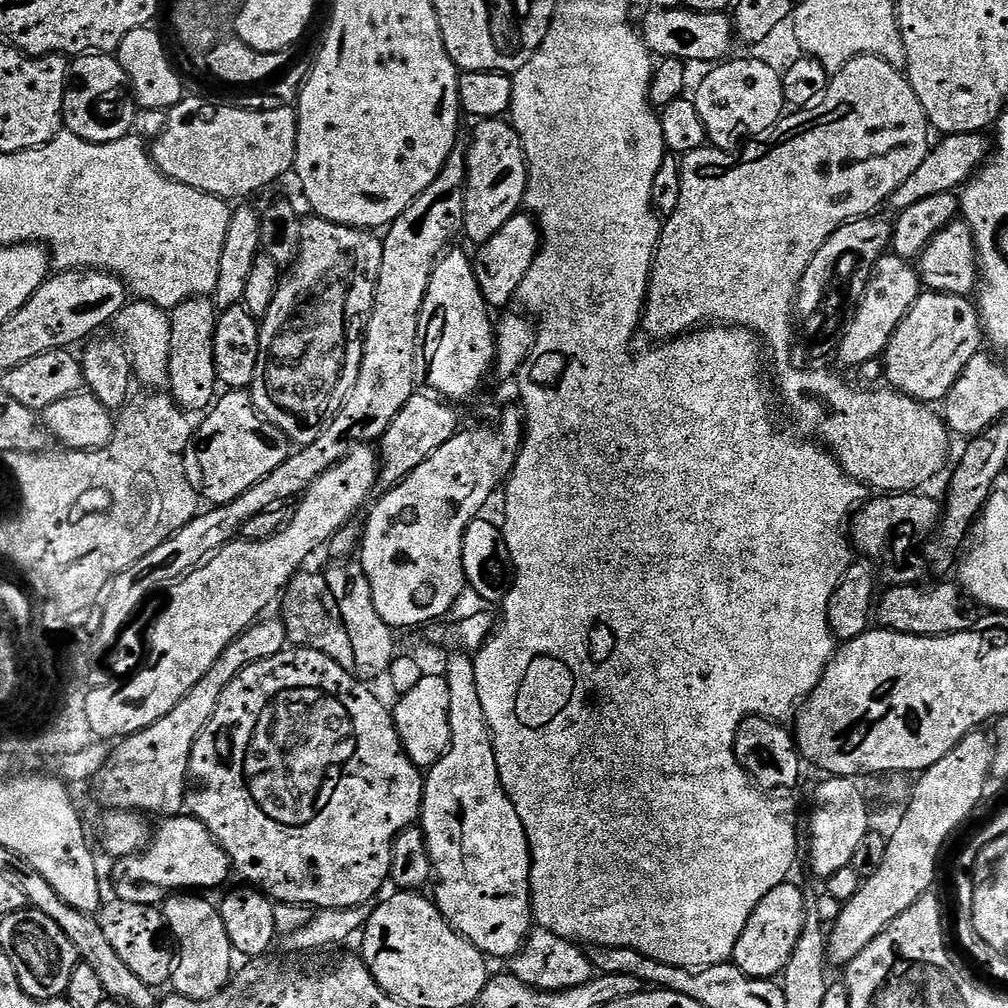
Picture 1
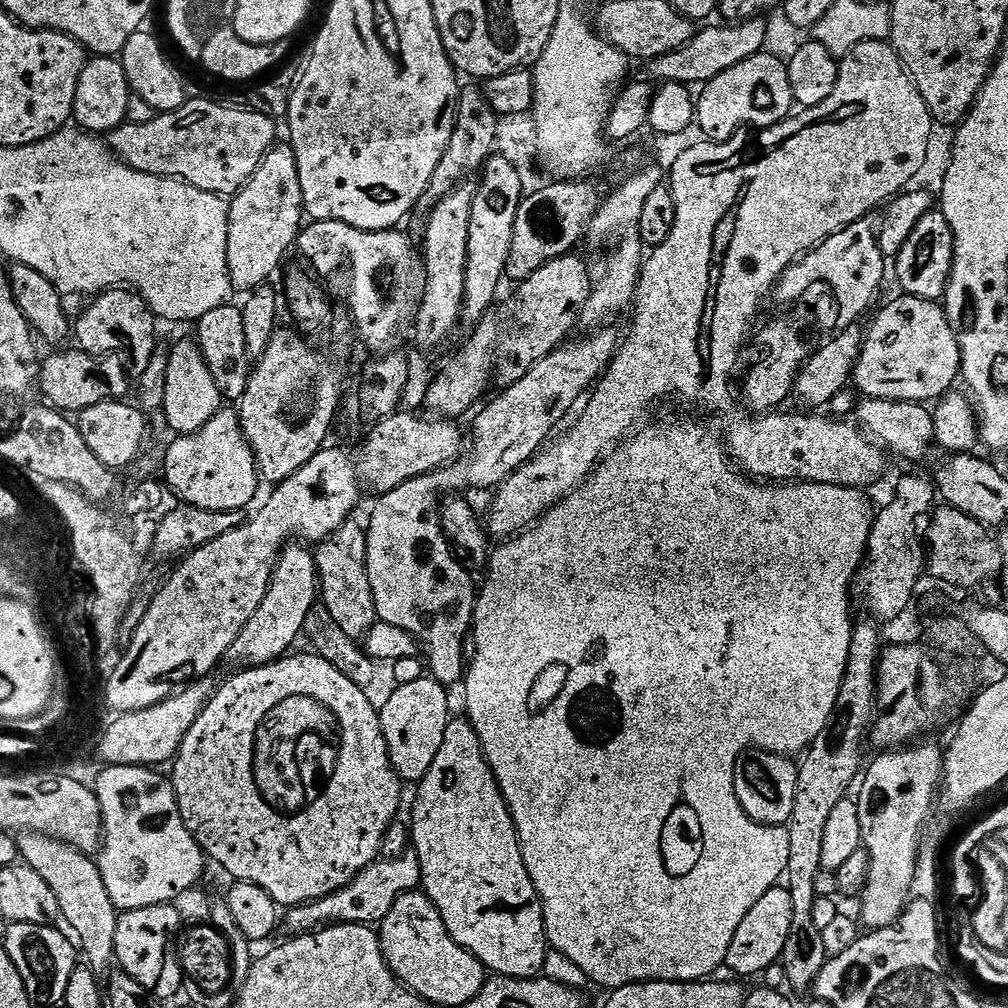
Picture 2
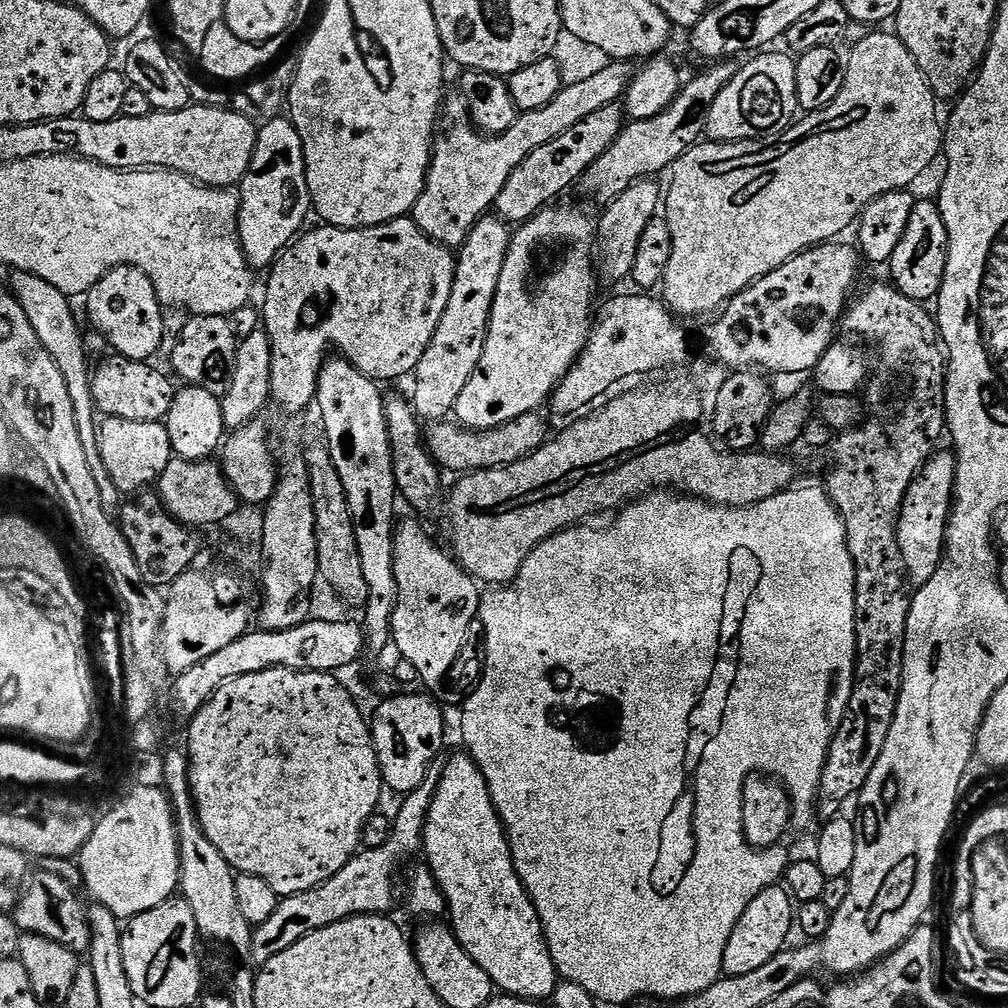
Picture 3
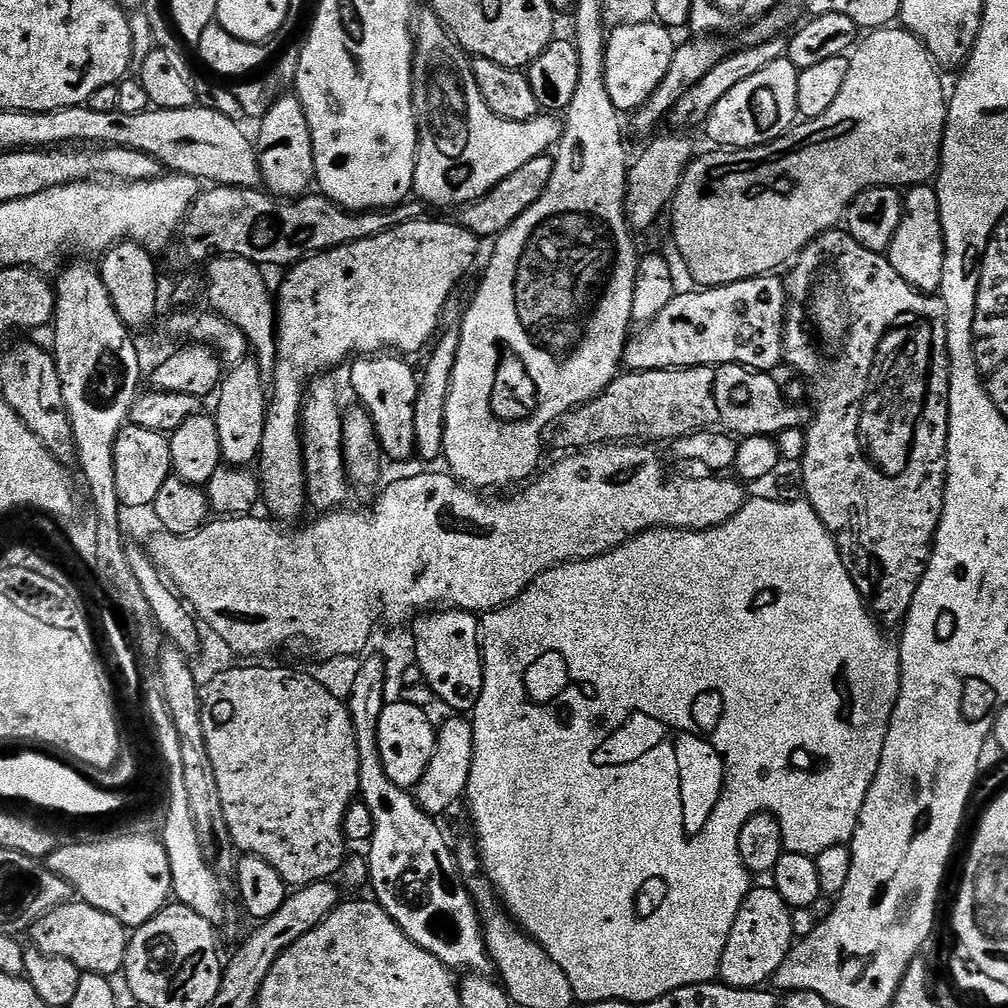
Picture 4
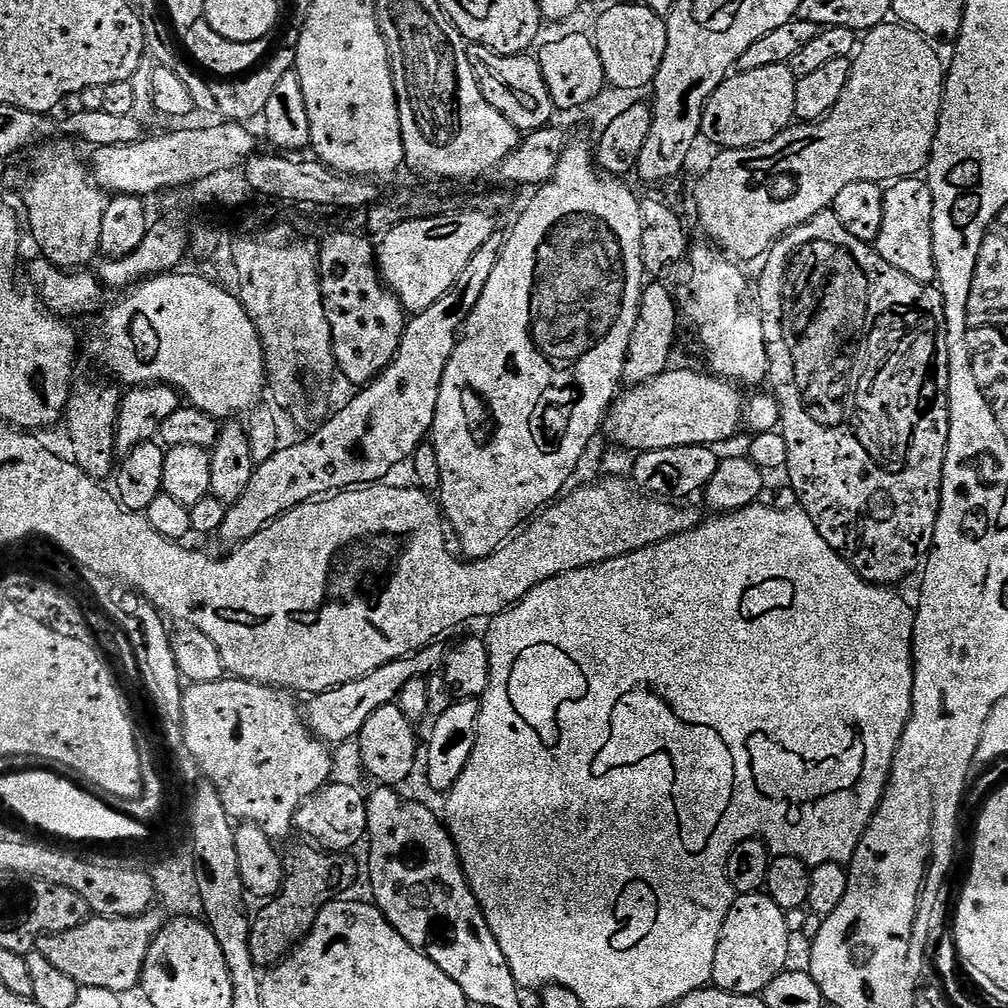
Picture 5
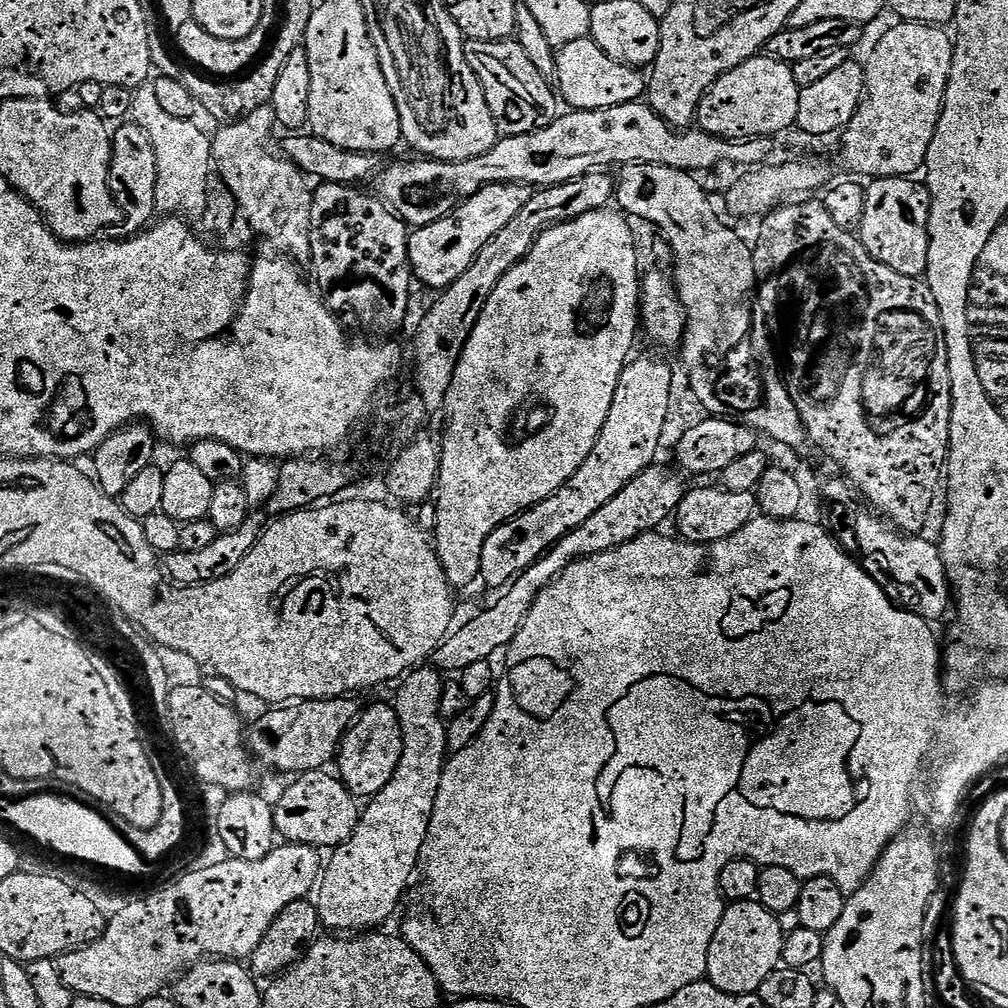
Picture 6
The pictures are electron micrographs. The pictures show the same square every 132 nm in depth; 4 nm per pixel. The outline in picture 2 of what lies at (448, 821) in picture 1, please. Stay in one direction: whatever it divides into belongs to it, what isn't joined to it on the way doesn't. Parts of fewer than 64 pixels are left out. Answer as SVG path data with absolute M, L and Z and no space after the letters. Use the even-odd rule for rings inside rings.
M467 718L449 719L442 747L417 788L420 789L416 792L410 819L411 847L420 859L422 891L434 902L438 914L442 914L442 922L452 940L474 954L489 973L519 980L539 977L550 951L544 929L544 907L526 870L520 839L500 783L490 770L482 742Z

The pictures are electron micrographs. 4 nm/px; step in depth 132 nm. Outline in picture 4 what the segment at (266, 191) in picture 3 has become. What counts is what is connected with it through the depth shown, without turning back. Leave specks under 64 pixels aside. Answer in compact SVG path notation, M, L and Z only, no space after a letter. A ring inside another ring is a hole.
M294 94L283 96L264 116L259 117L260 137L254 143L258 149L256 157L260 163L261 181L265 189L279 199L296 199L304 196L313 185L314 150L310 138L310 126L302 110L302 102Z

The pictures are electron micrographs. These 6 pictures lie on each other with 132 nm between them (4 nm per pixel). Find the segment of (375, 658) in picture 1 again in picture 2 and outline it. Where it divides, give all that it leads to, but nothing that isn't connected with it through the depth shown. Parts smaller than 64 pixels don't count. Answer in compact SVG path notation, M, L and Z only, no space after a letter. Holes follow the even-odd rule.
M347 522L336 533L323 541L315 549L316 574L318 577L318 592L322 597L322 605L338 624L355 642L365 639L367 633L377 623L374 594L370 590L370 574L368 573L368 533L354 522Z

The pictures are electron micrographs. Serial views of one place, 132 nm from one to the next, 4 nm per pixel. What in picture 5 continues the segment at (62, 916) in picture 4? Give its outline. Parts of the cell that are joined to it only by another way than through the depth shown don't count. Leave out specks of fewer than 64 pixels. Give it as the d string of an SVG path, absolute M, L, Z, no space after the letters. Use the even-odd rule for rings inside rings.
M149 910L142 916L97 916L82 921L70 930L45 932L38 938L35 951L41 952L62 974L74 978L80 987L99 986L121 994L136 992L146 954L160 933L161 913Z

